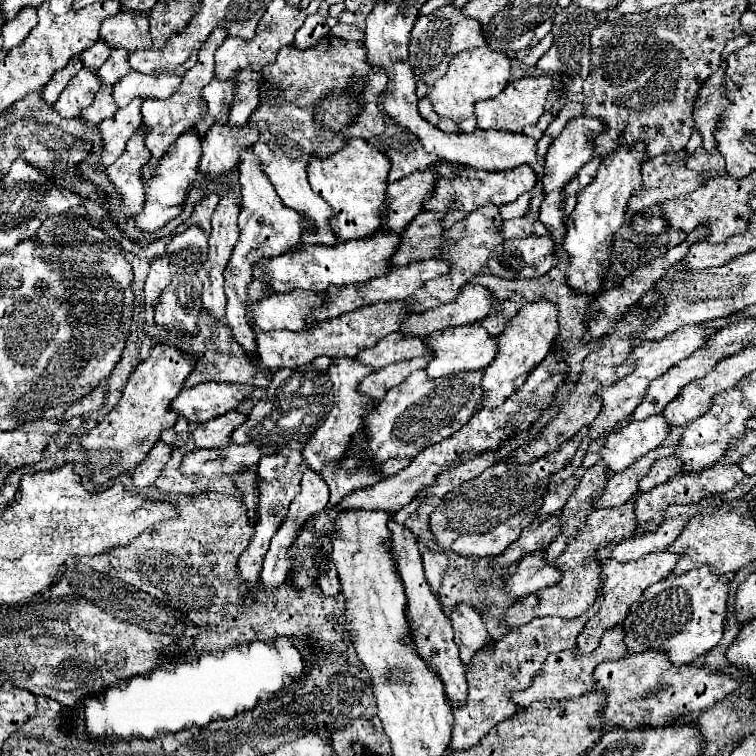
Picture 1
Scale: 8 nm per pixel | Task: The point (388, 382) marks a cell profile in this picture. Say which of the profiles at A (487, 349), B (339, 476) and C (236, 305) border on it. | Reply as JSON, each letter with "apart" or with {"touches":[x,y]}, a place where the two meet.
{"A":{"touches":[429,360]},"B":{"touches":[359,389]},"C":"apart"}

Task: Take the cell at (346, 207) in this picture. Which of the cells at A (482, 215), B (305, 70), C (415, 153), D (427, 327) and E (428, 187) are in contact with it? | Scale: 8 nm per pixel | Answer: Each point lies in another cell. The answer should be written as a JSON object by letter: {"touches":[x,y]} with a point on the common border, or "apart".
{"A":"apart","B":{"touches":[318,193]},"C":{"touches":[390,163]},"D":"apart","E":{"touches":[385,204]}}

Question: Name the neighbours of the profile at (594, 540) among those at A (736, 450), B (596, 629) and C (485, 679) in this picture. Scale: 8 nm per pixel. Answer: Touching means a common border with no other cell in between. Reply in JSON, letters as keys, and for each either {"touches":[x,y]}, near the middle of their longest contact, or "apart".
{"A":{"touches":[635,514]},"B":{"touches":[601,578]},"C":{"touches":[556,616]}}

